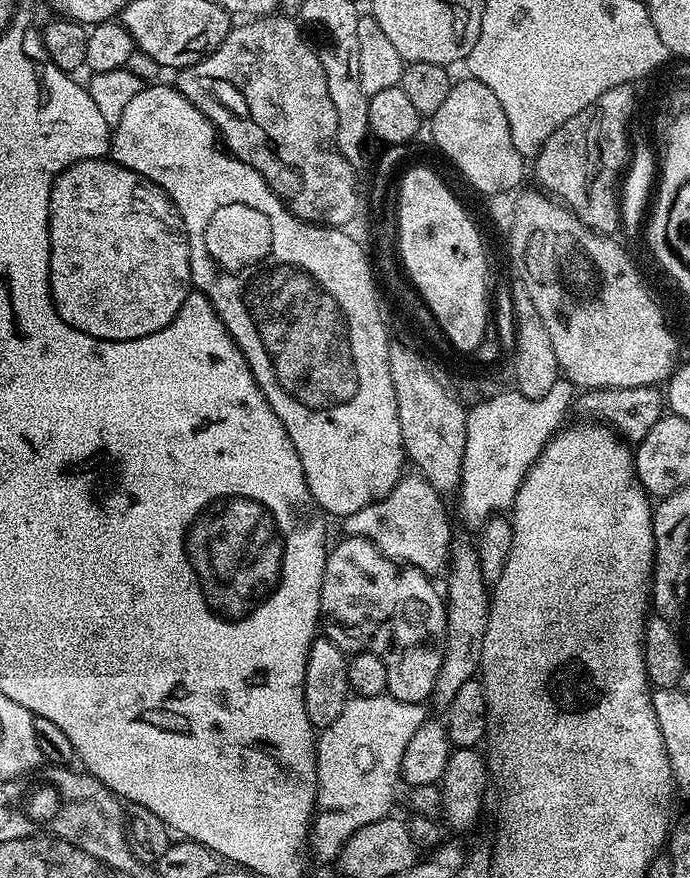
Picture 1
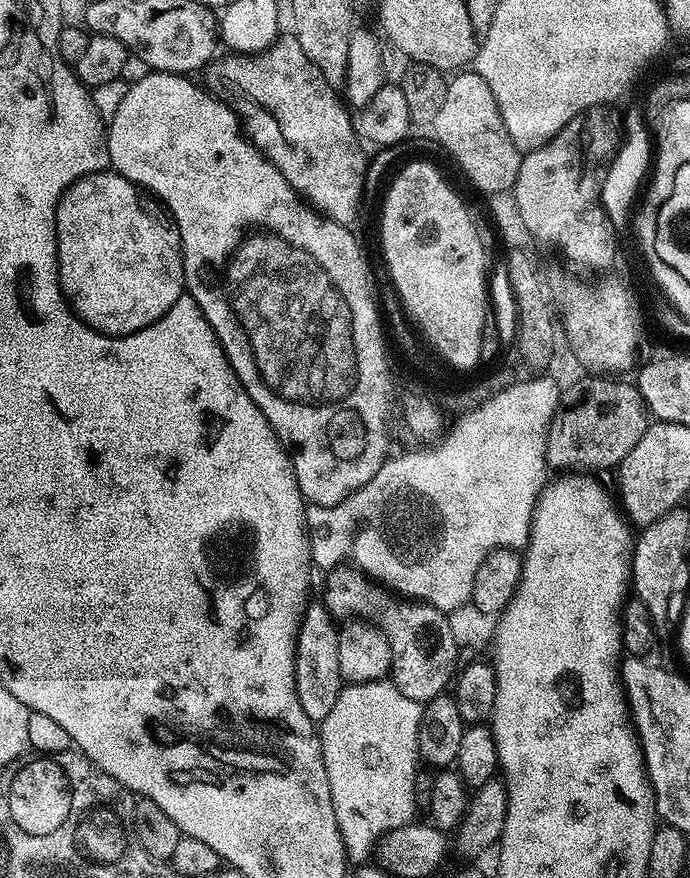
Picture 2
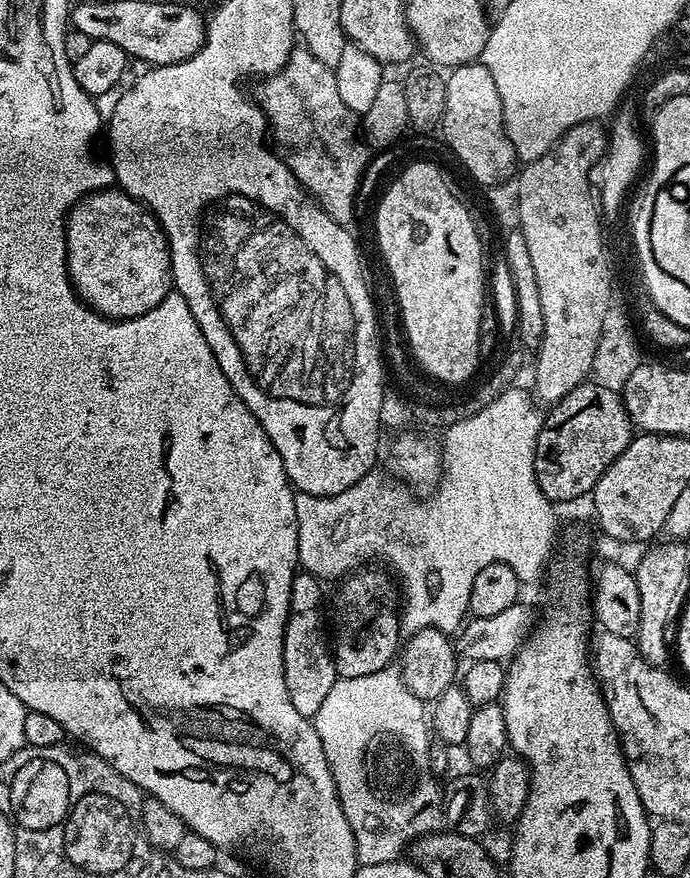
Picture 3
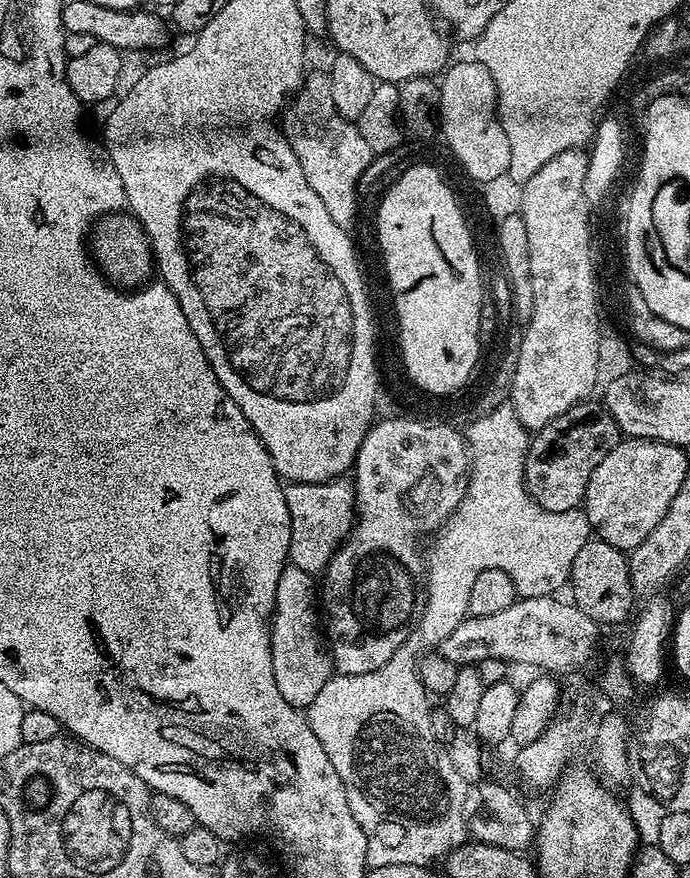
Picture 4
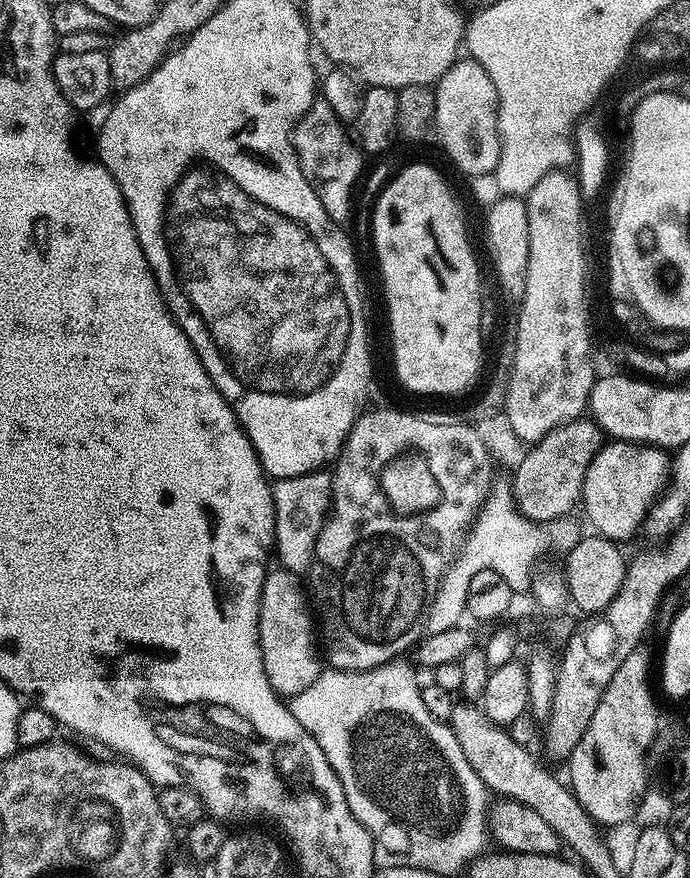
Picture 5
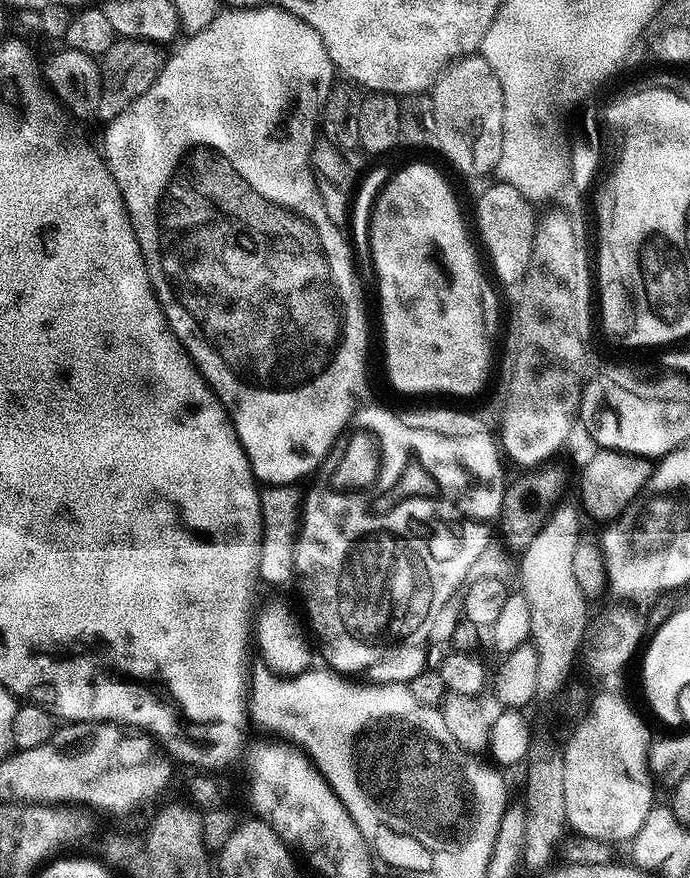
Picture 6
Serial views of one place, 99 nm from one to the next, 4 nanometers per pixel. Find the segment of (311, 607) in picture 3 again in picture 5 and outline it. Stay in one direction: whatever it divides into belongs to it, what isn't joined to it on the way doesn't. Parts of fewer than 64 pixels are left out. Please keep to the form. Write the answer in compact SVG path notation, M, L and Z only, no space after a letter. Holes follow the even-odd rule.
M279 566L273 567L264 577L258 638L262 650L262 666L270 686L280 698L297 696L306 686L313 684L322 671L322 656L318 651L318 636L314 631L314 616L306 588L300 585L301 577Z

